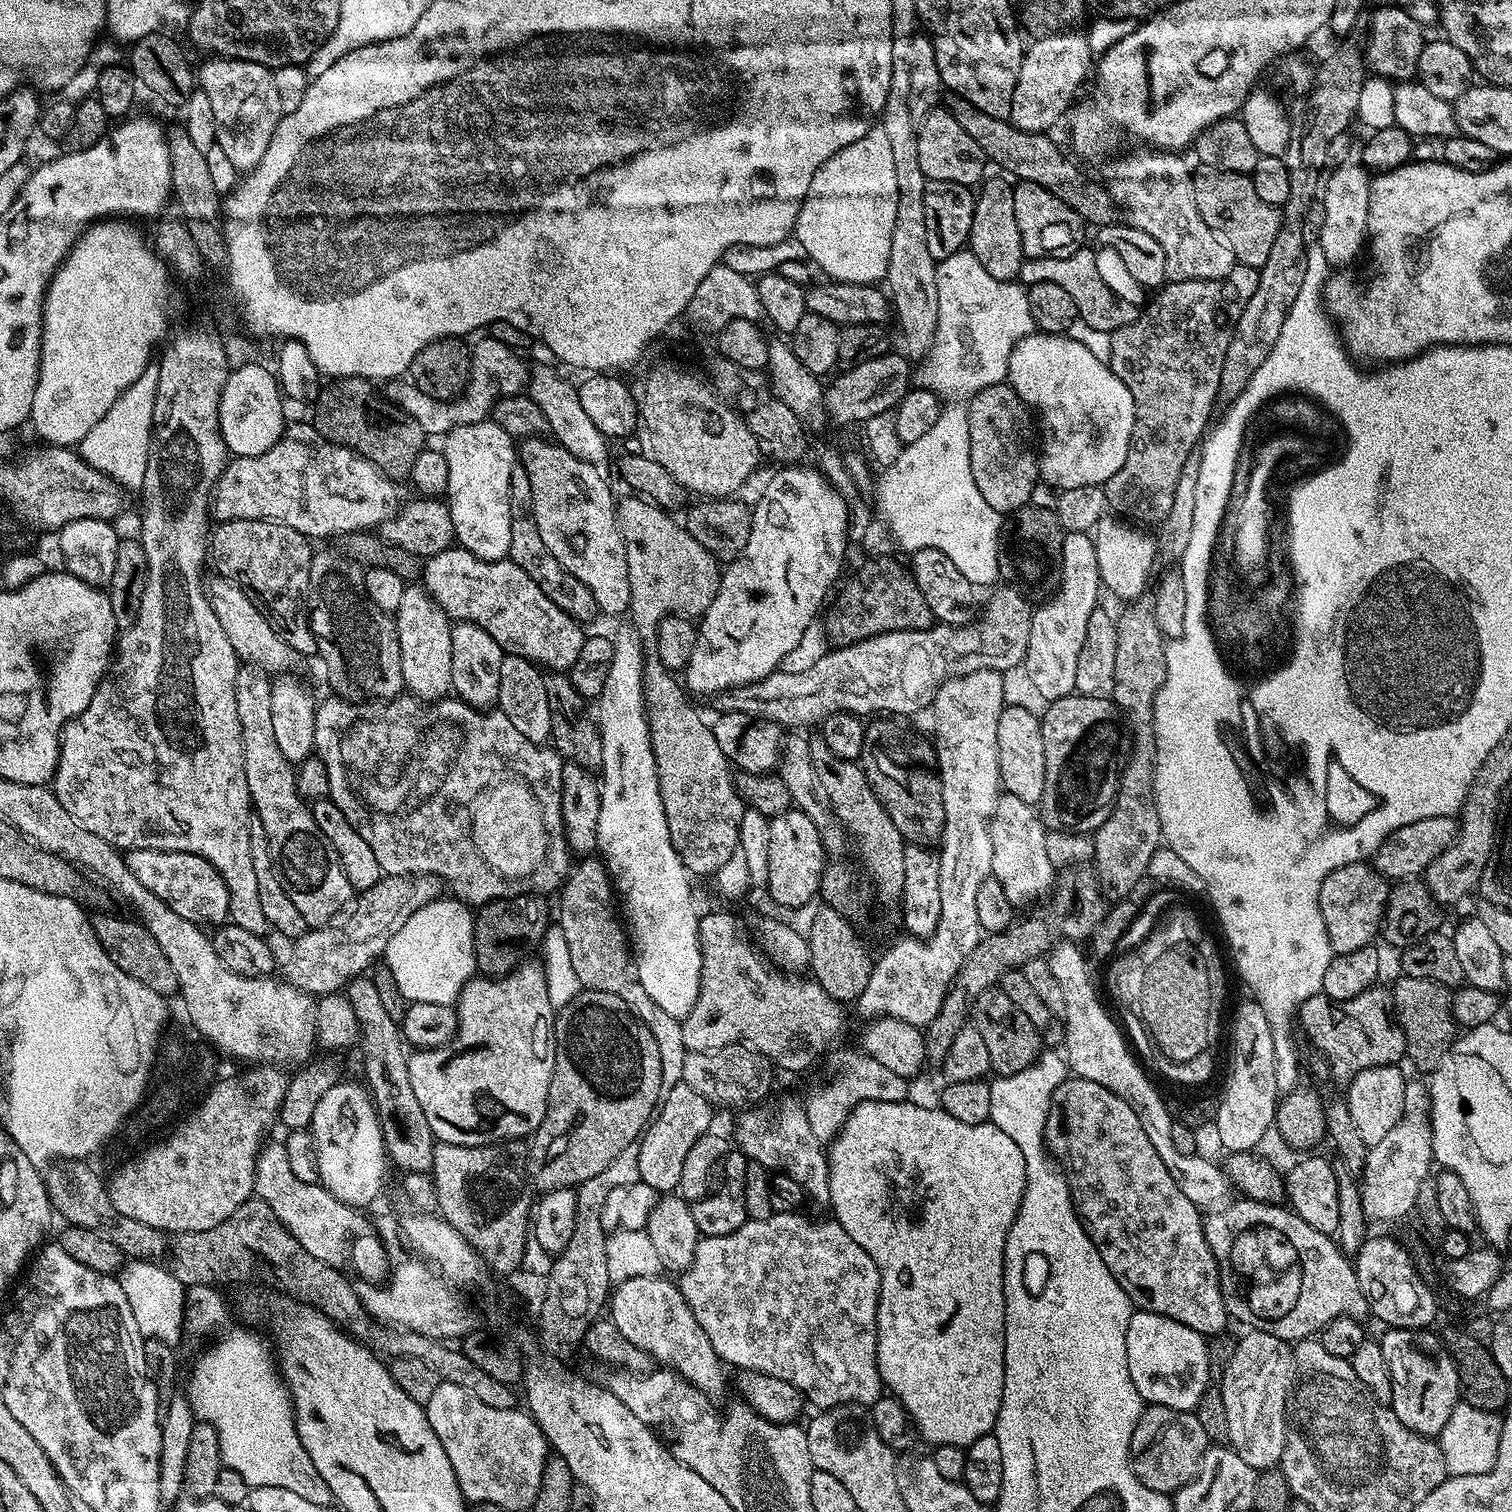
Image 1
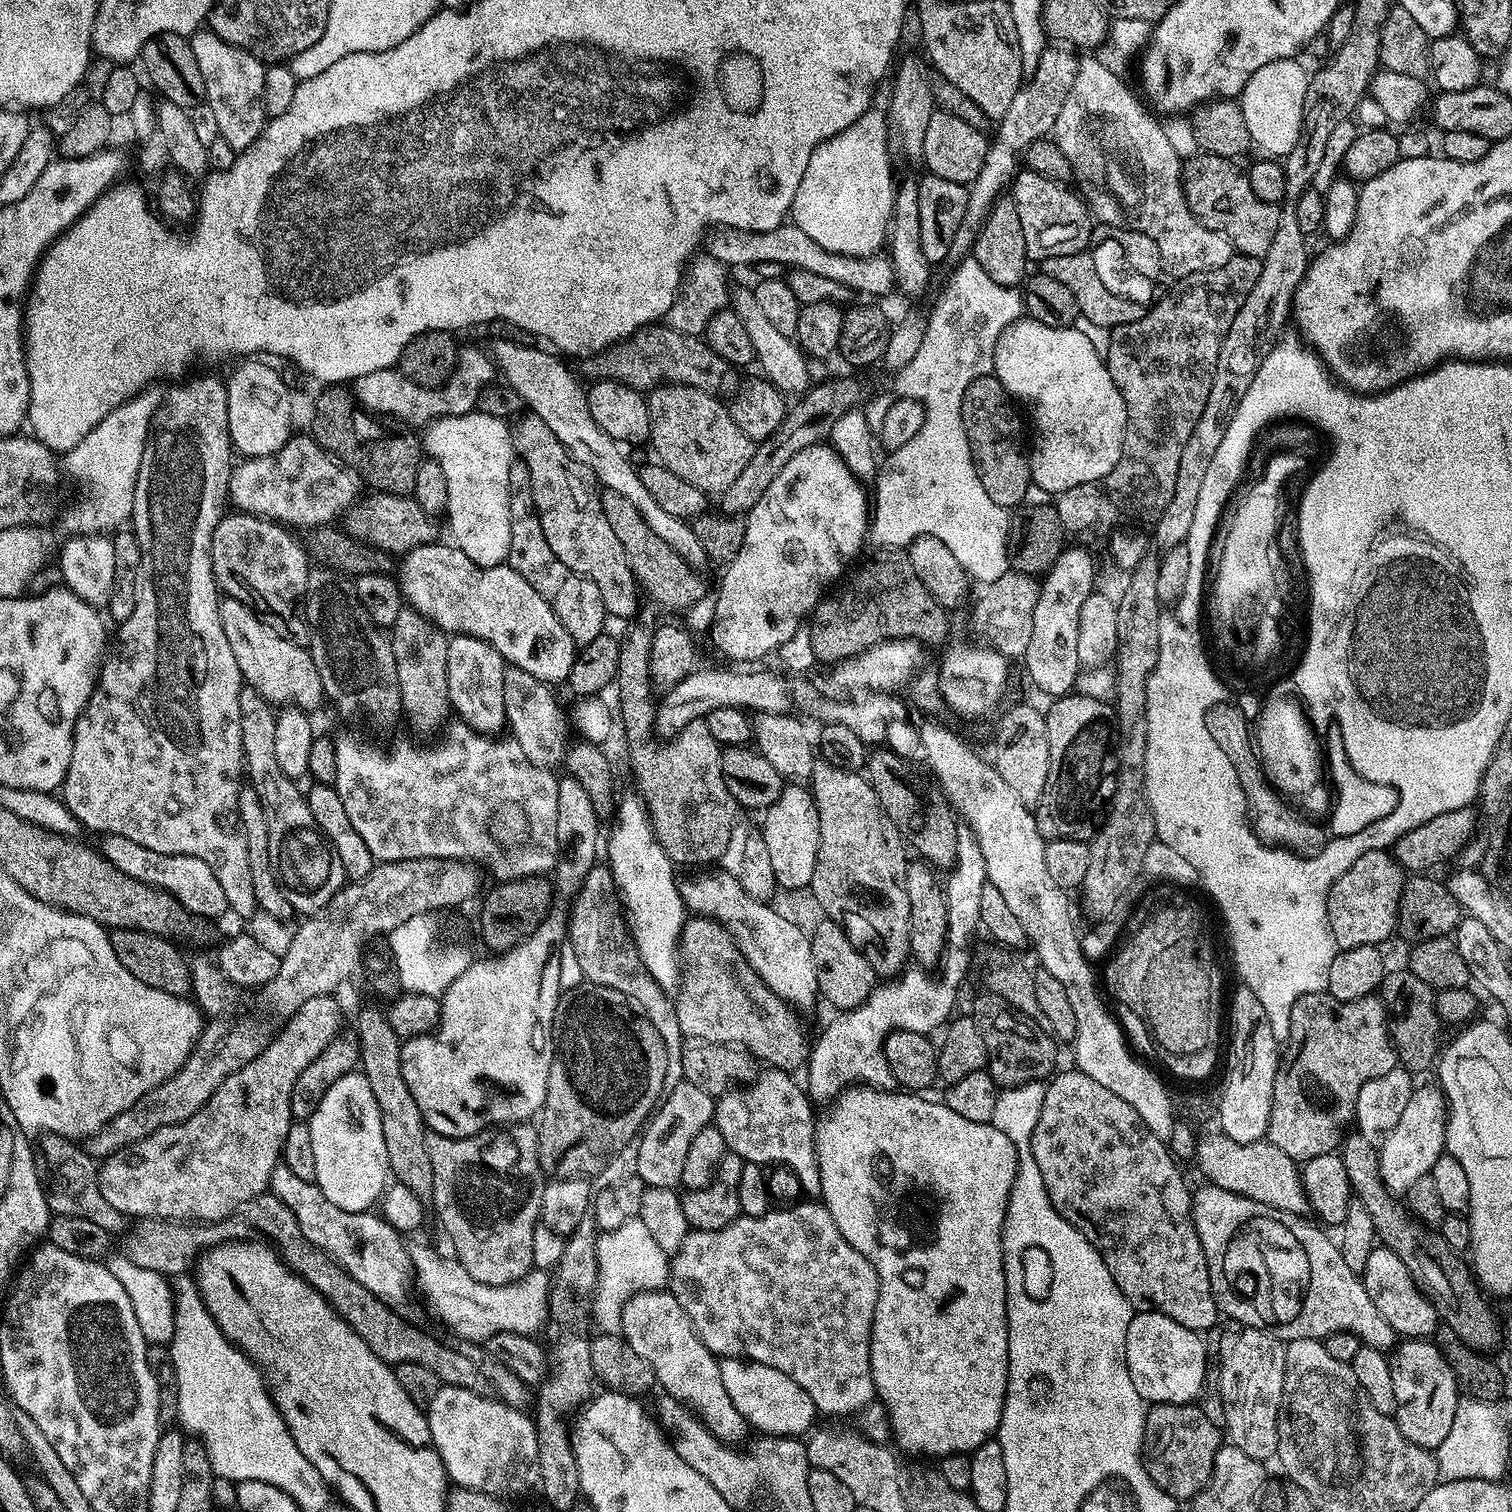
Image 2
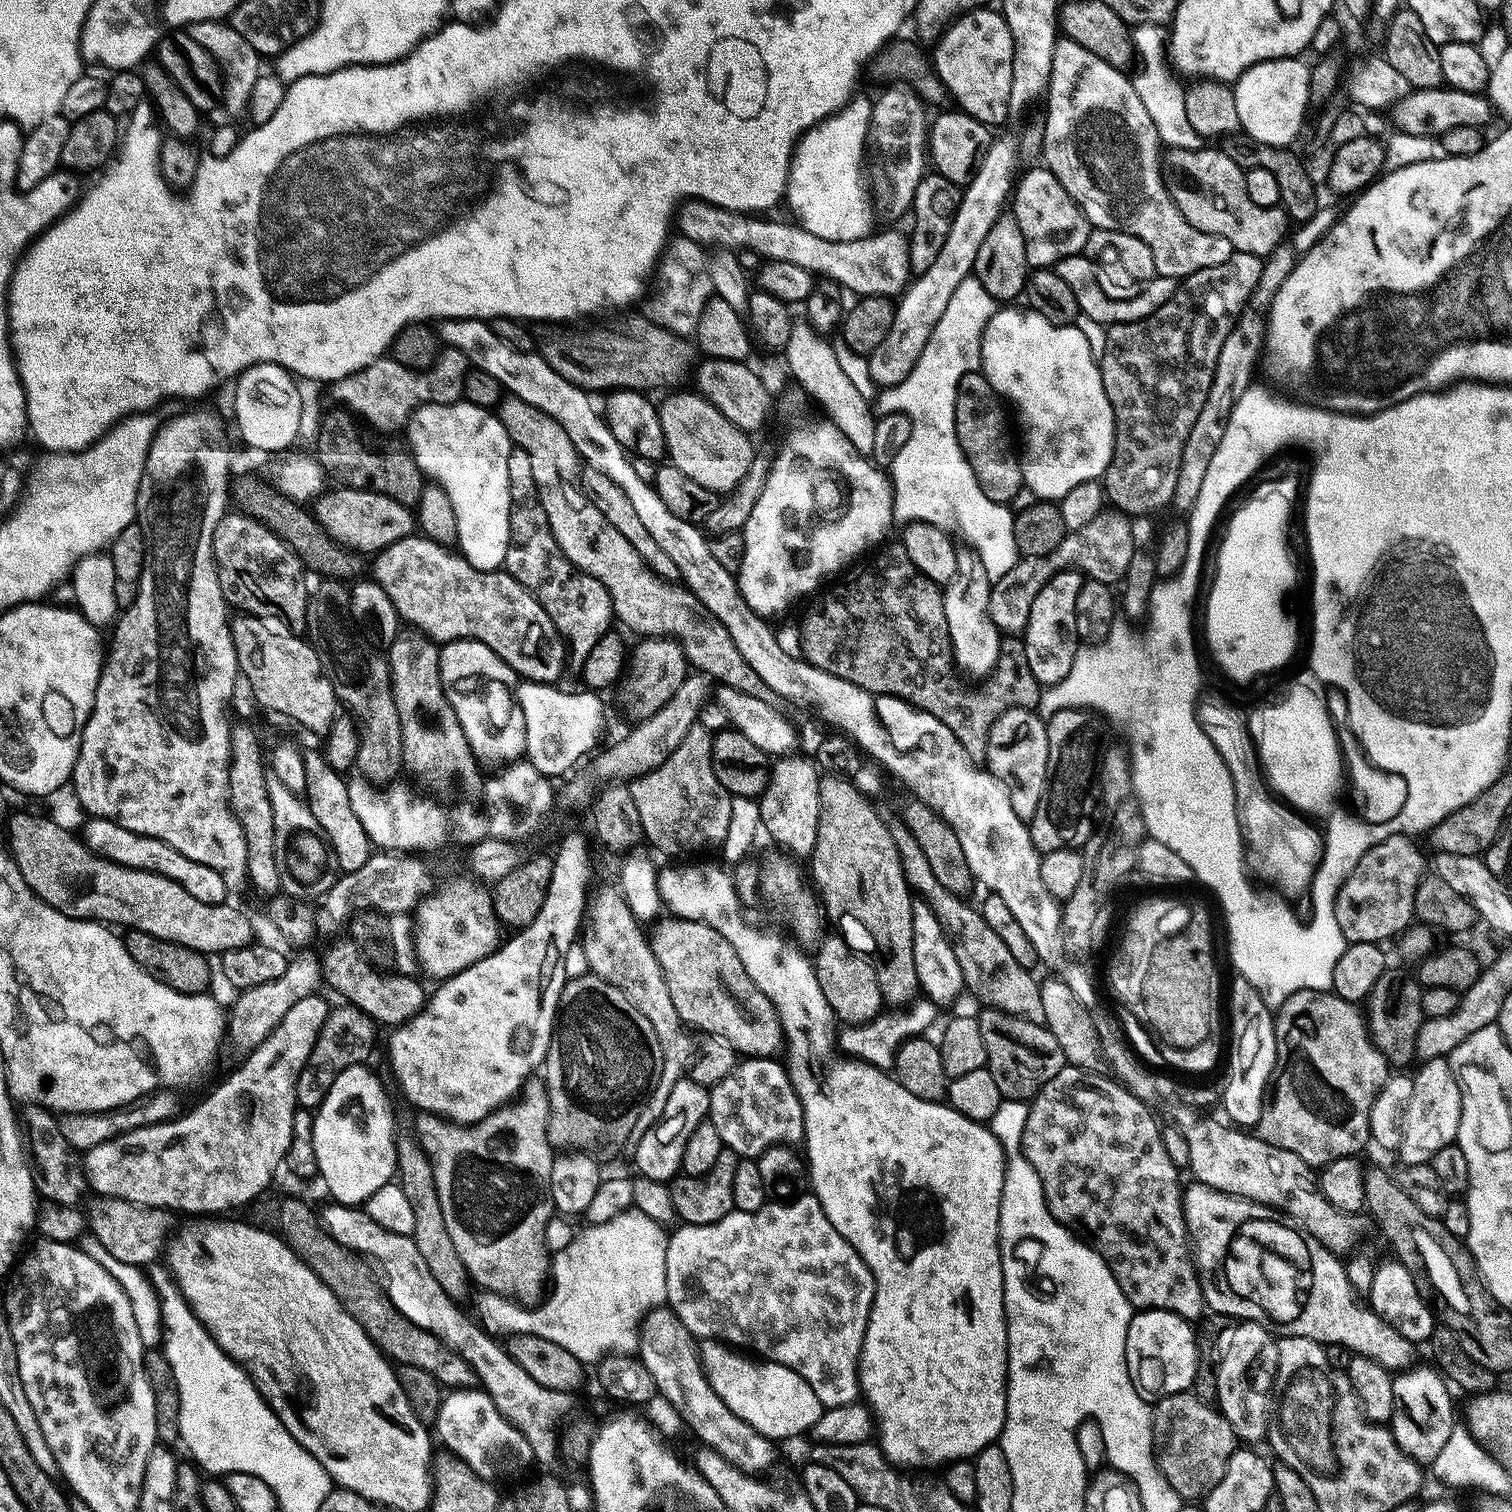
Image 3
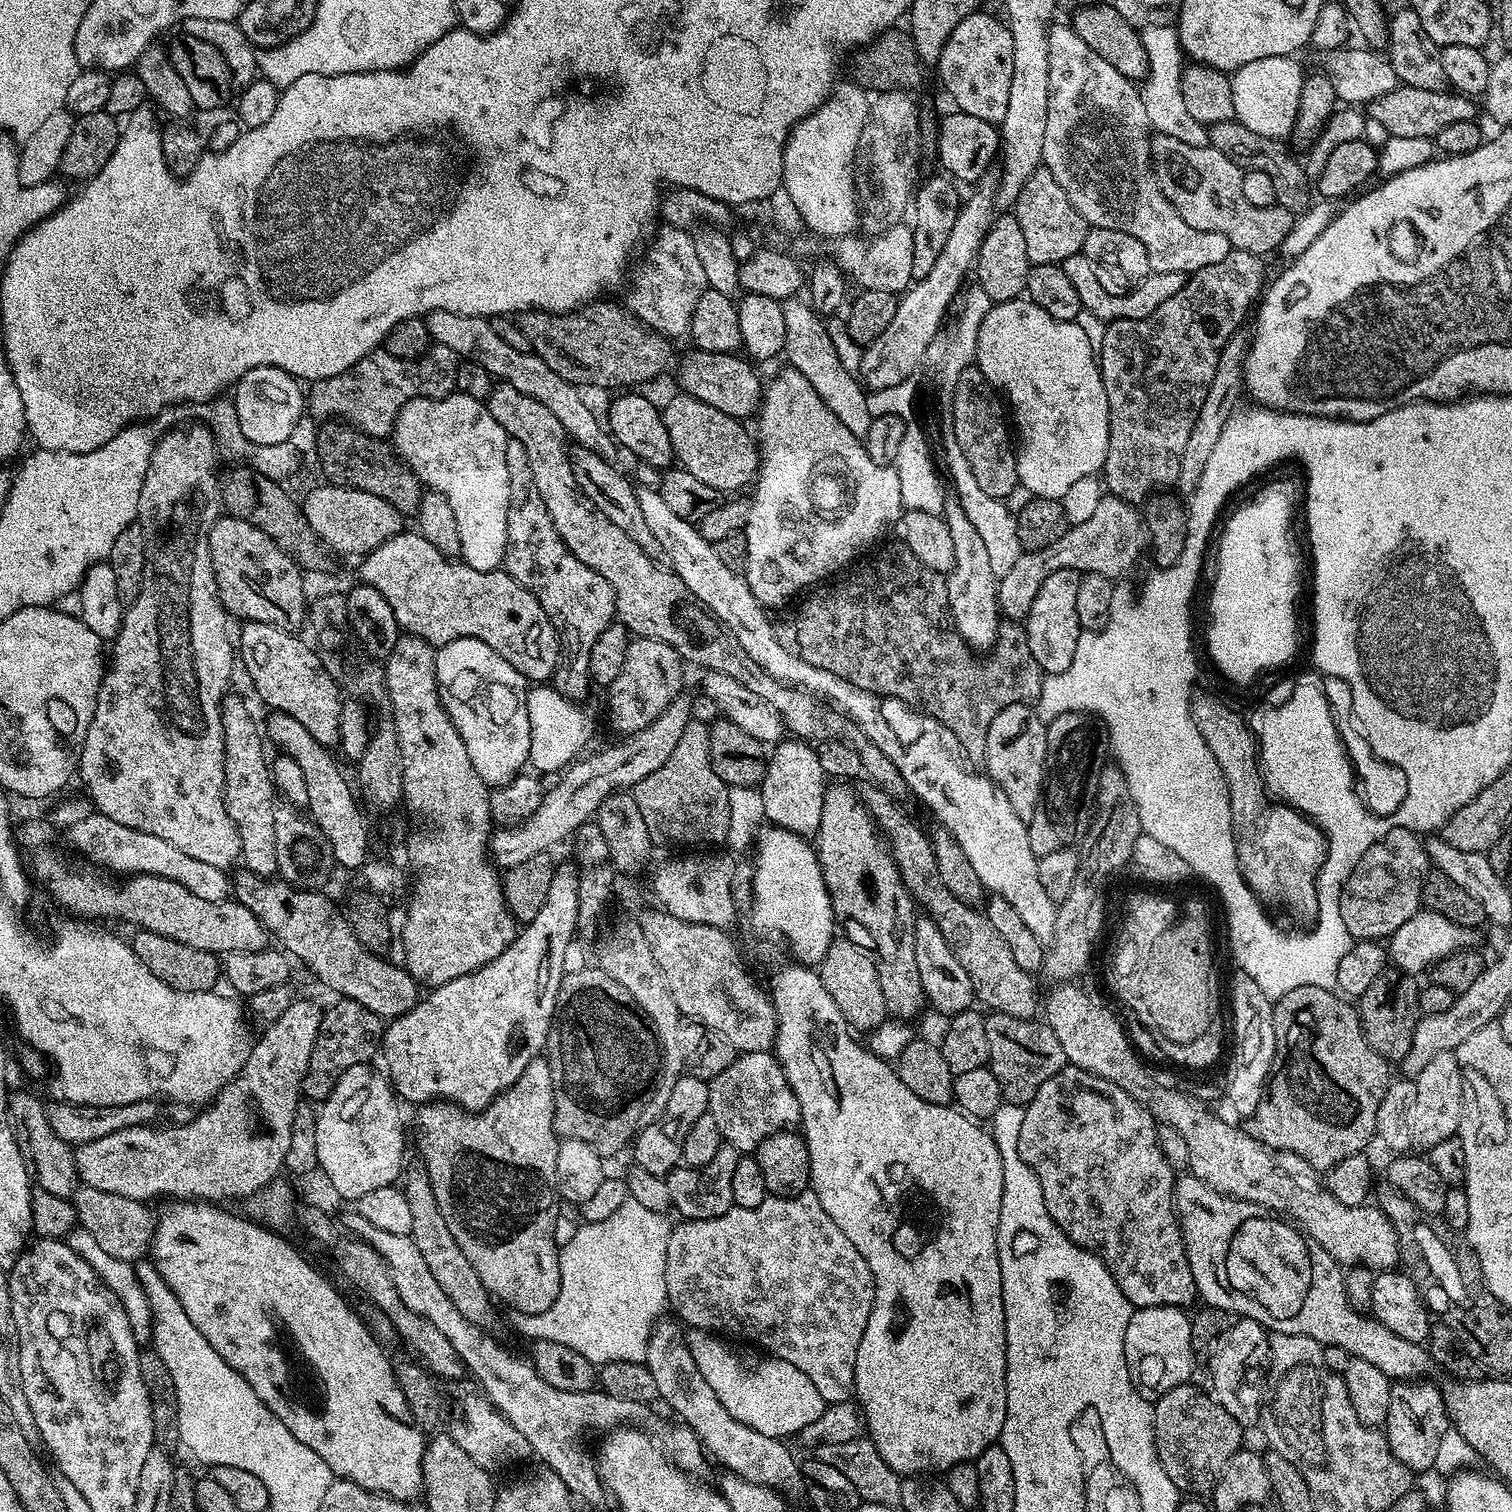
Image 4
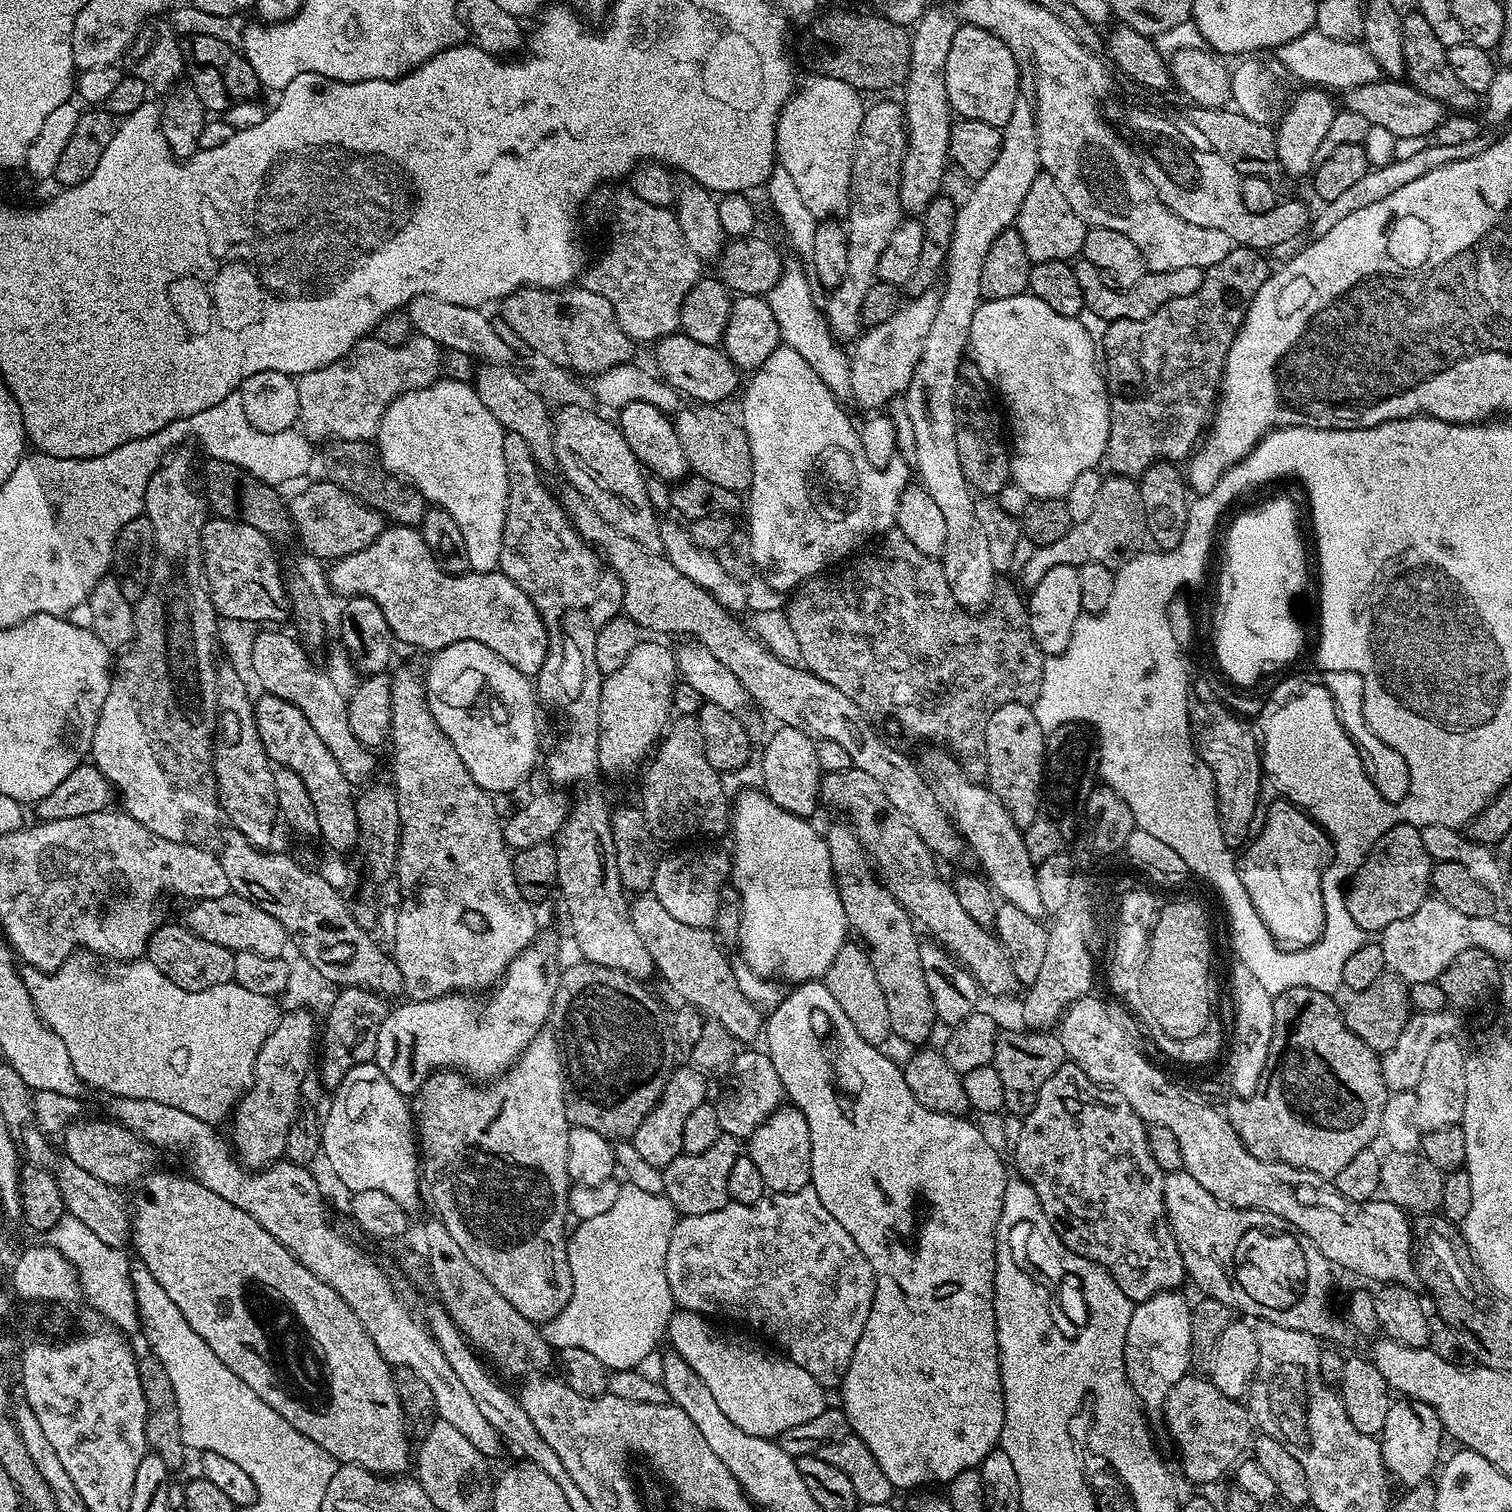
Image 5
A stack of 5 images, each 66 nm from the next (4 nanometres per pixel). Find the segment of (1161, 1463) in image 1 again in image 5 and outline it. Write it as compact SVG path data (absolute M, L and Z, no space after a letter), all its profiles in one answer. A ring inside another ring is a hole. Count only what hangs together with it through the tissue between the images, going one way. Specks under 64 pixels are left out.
M1189 1374L1174 1382L1166 1394L1162 1415L1176 1443L1180 1468L1185 1478L1196 1484L1212 1484L1219 1476L1229 1475L1254 1440L1254 1421L1247 1407L1239 1399L1222 1394L1203 1375Z

